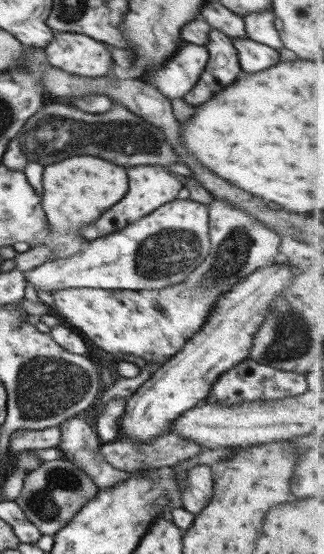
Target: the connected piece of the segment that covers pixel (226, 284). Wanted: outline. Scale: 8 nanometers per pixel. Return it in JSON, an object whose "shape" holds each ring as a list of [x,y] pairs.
{"shape":[[[217,199],[207,207],[210,250],[183,281],[159,290],[70,288],[51,291],[57,313],[79,331],[83,339],[89,339],[111,355],[126,353],[146,362],[165,363],[199,331],[222,293],[231,290],[245,275],[278,260],[279,236],[261,221]]]}

